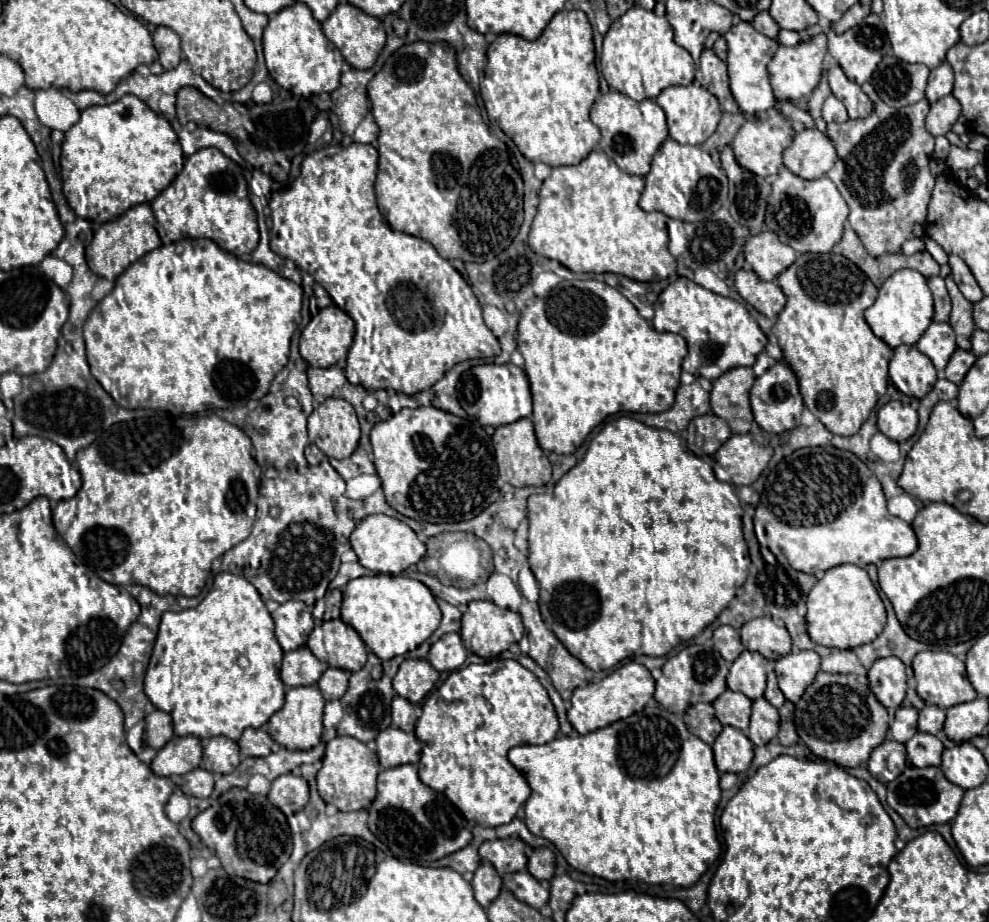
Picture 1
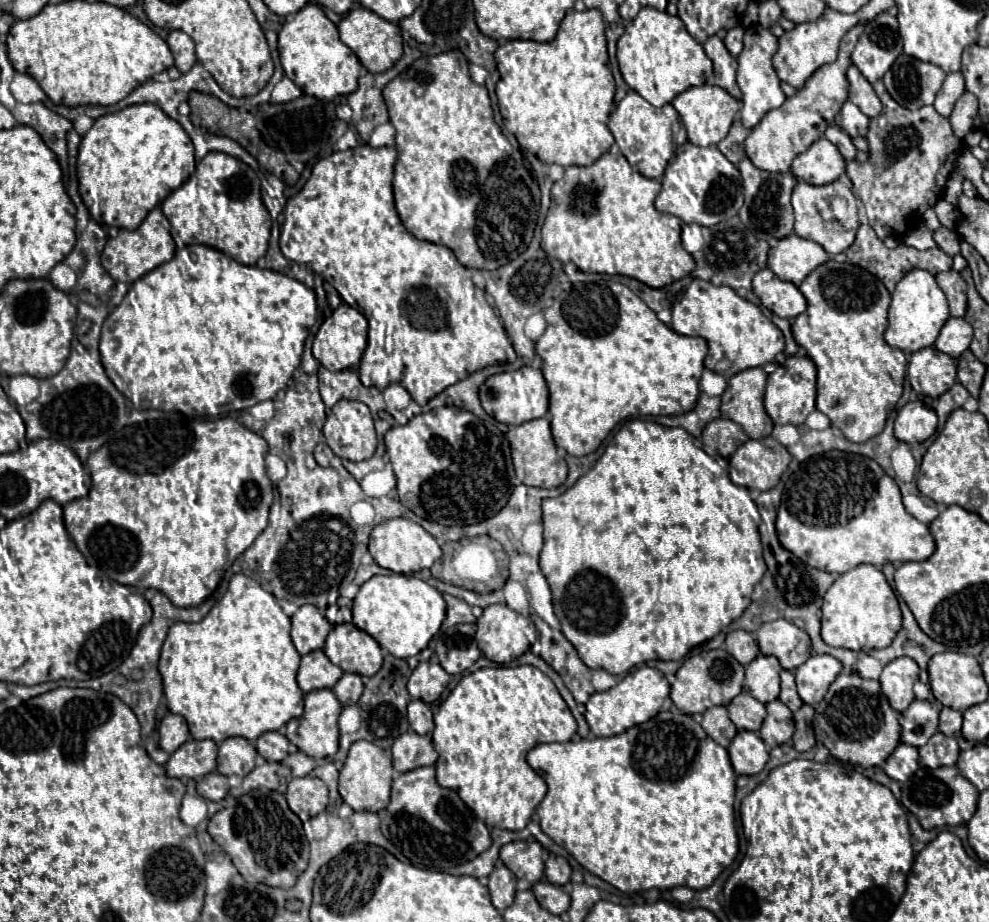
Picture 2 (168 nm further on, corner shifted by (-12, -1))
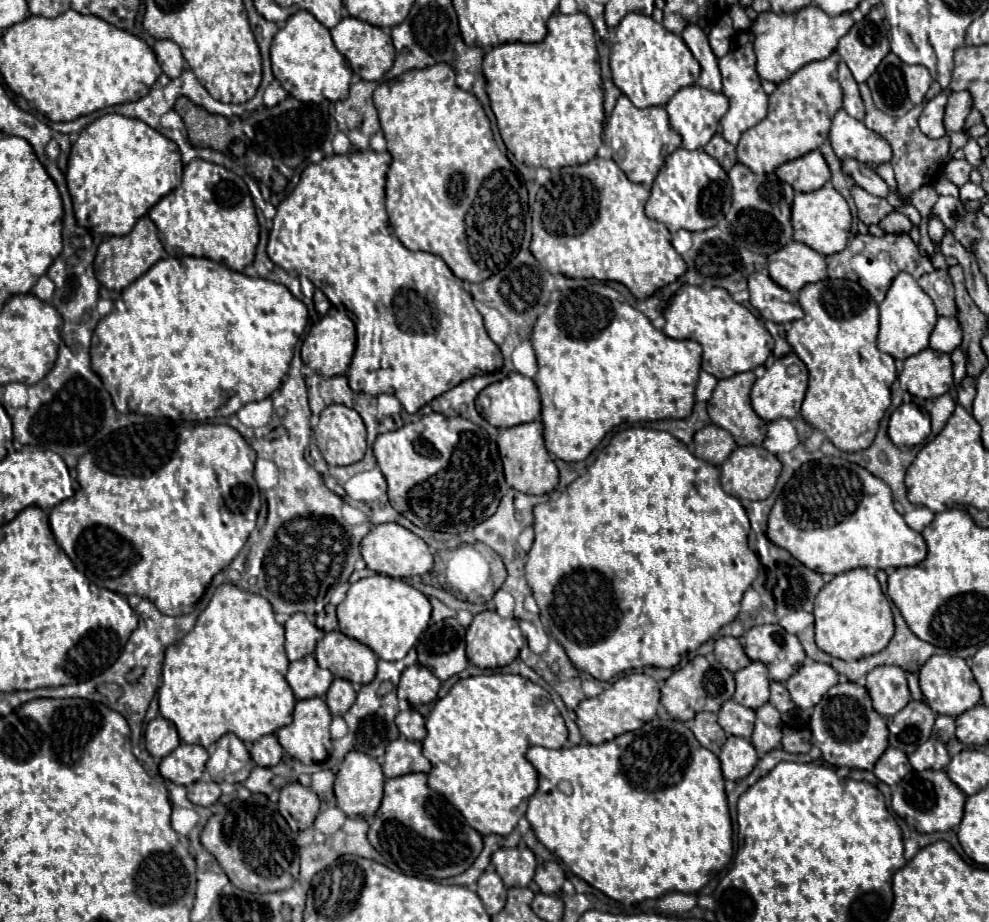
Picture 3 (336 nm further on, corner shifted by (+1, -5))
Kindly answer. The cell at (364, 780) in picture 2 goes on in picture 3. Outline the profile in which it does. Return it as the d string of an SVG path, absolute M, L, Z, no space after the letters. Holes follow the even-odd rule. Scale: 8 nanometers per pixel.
M350 751L336 773L334 795L336 795L338 807L348 817L372 817L382 803L382 787L384 787L384 775L382 775L380 763L374 757L364 755L362 751Z

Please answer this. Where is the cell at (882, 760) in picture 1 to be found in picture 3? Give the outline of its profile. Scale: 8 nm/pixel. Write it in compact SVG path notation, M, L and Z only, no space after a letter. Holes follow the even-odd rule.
M888 747L882 757L878 759L876 767L874 767L874 775L884 781L886 785L894 785L898 783L908 771L910 771L910 763L908 757L902 751L896 751L896 747Z

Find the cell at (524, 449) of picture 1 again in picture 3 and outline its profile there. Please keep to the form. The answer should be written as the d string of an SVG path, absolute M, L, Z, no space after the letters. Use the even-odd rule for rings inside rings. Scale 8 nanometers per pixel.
M540 421L500 429L498 449L500 449L502 463L504 463L506 483L510 487L514 487L516 491L530 493L530 495L544 495L544 493L550 493L558 485L558 469L556 469L550 453L544 447Z

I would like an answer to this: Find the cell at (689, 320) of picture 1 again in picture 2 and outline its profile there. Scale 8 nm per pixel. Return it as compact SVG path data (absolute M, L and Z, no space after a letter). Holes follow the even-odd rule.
M693 279L687 289L681 291L673 305L671 327L681 335L699 335L709 343L709 355L705 367L721 373L725 379L751 367L763 367L783 351L783 333L771 323L761 309L747 299L739 297L731 287L715 287L711 281Z

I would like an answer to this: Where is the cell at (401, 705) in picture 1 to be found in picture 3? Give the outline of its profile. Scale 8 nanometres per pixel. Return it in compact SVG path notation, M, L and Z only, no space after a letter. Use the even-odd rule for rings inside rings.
M406 709L396 715L396 727L400 729L400 735L404 735L410 741L422 741L426 735L424 717L416 709Z

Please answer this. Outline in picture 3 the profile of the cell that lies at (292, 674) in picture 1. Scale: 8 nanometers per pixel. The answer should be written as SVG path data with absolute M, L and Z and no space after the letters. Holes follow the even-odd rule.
M306 655L304 659L292 661L286 673L286 681L292 687L296 699L310 699L310 697L324 697L330 683L332 673L318 667L314 655Z

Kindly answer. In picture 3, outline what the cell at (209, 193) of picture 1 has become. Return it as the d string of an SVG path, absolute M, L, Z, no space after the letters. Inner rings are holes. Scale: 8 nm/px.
M204 159L188 163L180 187L162 197L148 215L164 235L166 243L180 255L206 257L240 273L254 261L258 219L250 191L242 177L222 165Z

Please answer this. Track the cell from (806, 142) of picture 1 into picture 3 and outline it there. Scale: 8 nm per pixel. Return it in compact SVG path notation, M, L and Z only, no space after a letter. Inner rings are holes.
M818 149L780 165L776 175L780 181L790 183L794 191L816 191L830 181L830 169Z

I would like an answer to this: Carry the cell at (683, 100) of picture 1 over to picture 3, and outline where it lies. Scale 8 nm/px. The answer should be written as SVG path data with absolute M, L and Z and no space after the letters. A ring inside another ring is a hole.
M690 85L690 87L684 87L680 89L664 107L670 115L670 127L682 137L682 147L684 149L700 149L704 147L712 135L718 131L718 125L720 125L720 119L724 117L724 113L728 111L728 99L722 95L722 93L714 93L714 91L708 91L704 87L698 87L698 85Z

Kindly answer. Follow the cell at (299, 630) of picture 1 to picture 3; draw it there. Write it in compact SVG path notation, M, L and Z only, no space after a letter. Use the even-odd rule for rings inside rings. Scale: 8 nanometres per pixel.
M304 613L290 615L284 629L286 629L286 657L290 661L314 653L316 643L324 637L324 631L318 629Z

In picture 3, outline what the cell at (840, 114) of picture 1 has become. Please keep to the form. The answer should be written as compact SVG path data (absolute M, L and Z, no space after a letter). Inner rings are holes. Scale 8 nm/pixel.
M840 109L832 119L830 143L838 157L854 157L874 169L876 165L890 161L892 151L880 135L868 131L864 123L852 119L844 109Z

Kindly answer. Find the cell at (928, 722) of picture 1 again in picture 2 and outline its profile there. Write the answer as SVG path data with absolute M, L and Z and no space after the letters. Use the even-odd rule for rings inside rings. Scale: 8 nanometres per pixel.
M949 707L941 709L939 731L943 735L957 735L957 733L961 733L961 725L963 725L961 711L955 711L955 709L949 709Z

